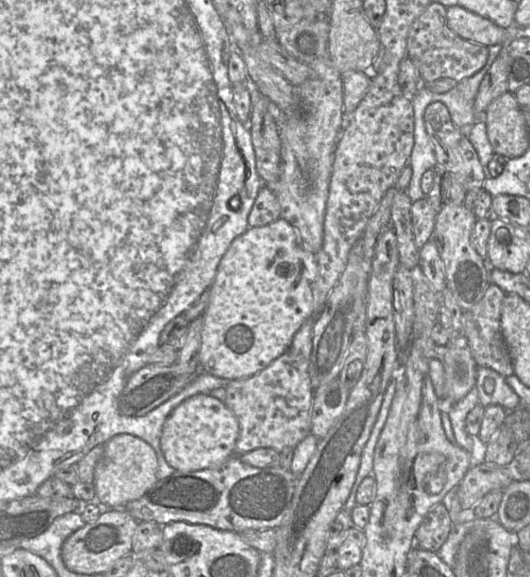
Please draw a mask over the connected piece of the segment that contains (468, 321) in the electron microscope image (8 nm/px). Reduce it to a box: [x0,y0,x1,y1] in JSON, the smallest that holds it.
[462,284,514,377]

